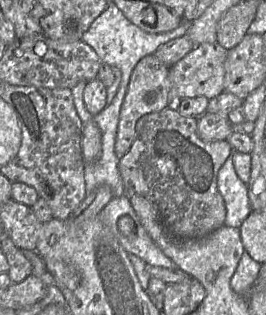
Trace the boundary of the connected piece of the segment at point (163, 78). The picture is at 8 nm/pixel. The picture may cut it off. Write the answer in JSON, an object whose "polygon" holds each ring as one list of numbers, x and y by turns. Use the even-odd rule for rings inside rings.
{"polygon":[[155,54,140,59,133,69,118,122,115,151,120,159,133,144,136,138,136,125,142,116,151,112,158,112,169,105,175,105,176,98,171,88,169,69,157,59]]}

